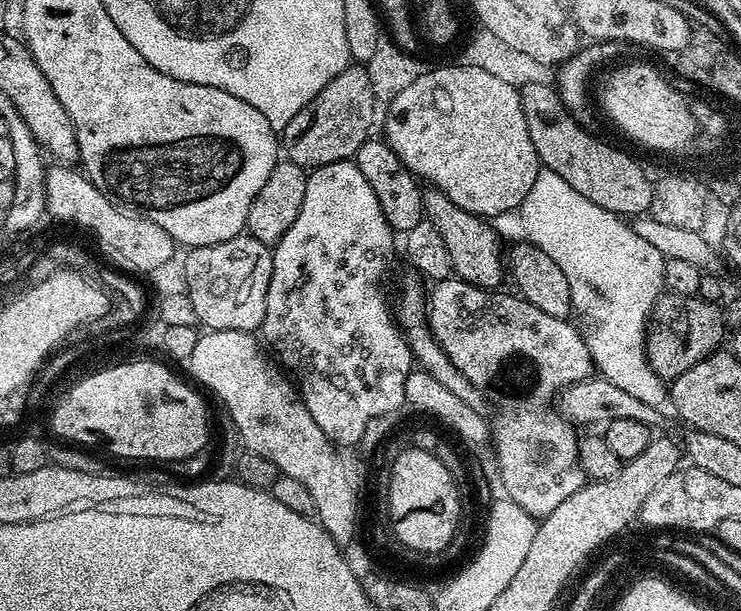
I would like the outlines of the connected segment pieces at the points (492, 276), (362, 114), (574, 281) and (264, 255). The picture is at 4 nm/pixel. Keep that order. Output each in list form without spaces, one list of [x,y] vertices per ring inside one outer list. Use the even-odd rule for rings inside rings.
[[[428,190],[424,192],[424,214],[426,219],[430,221],[434,226],[438,226],[438,234],[442,234],[442,242],[446,242],[446,250],[450,250],[450,262],[452,263],[452,271],[455,273],[459,279],[465,280],[468,284],[476,284],[480,288],[486,288],[489,290],[496,290],[501,287],[500,279],[505,279],[506,276],[506,260],[502,255],[502,248],[500,252],[500,236],[495,232],[494,229],[491,228],[489,221],[482,216],[475,216],[474,214],[470,214],[469,212],[464,212],[458,206],[454,206],[454,202],[450,202],[450,198],[446,198],[446,194],[442,194],[441,192],[435,190]]]
[[[364,66],[346,67],[305,108],[290,118],[282,130],[283,155],[306,170],[353,159],[358,146],[370,139],[368,131],[374,128],[374,114],[375,96],[370,74]]]
[[[541,167],[538,178],[534,178],[534,186],[530,186],[530,194],[520,203],[518,217],[524,223],[524,232],[531,243],[538,245],[566,274],[566,282],[570,282],[572,306],[577,313],[584,315],[589,324],[586,328],[588,349],[592,355],[595,371],[604,379],[614,382],[626,394],[638,398],[638,402],[646,402],[646,406],[659,409],[660,403],[670,396],[665,381],[661,380],[651,368],[645,348],[646,329],[650,324],[652,309],[665,291],[664,262],[666,257],[658,254],[650,242],[638,238],[634,234],[631,223],[625,222],[612,212],[602,210],[602,206],[594,206],[590,198],[582,198],[570,182],[558,178],[546,167]]]
[[[241,234],[226,242],[191,249],[183,257],[185,262],[185,292],[194,306],[197,321],[211,331],[242,331],[255,333],[266,314],[266,290],[270,290],[272,248],[258,242],[258,238]]]

